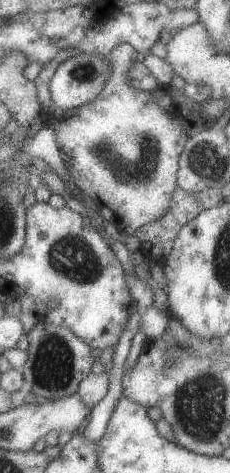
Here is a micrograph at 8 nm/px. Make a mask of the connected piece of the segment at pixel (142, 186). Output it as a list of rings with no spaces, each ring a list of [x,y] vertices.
[[[118,45],[106,58],[112,65],[112,76],[105,83],[105,89],[80,108],[57,108],[47,121],[47,127],[56,133],[61,157],[74,183],[93,199],[94,204],[116,220],[117,229],[127,236],[136,236],[144,225],[161,220],[171,209],[179,186],[181,156],[192,136],[182,118],[173,117],[169,109],[163,109],[151,91],[133,86],[129,73],[133,71],[133,65],[137,65],[137,54],[133,45]]]

